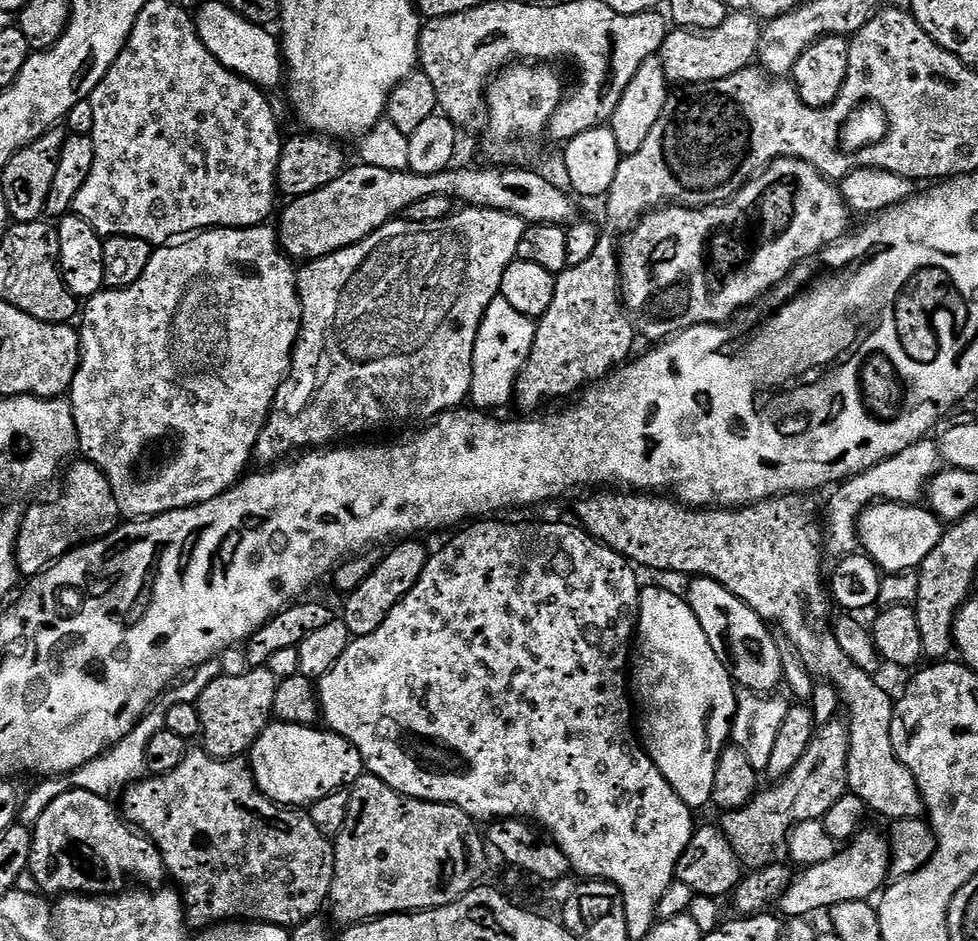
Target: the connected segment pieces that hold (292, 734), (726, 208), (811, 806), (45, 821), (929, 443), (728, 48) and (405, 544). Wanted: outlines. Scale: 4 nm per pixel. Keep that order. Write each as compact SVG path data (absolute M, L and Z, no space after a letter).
M269 722L254 741L250 767L262 795L293 810L310 806L331 792L347 789L366 772L360 751L338 733L320 726L279 722Z
M776 160L768 165L760 175L755 176L744 185L744 189L733 196L726 204L711 204L708 208L685 208L683 206L661 206L648 213L639 224L635 225L627 233L628 236L618 248L620 262L620 283L624 306L628 309L636 326L637 333L644 336L648 342L663 342L679 332L685 332L687 328L693 328L699 324L727 324L737 314L743 313L749 306L755 305L756 301L767 296L776 285L782 283L793 271L799 260L808 260L812 255L823 253L829 244L837 243L844 239L848 228L848 216L850 209L843 198L841 189L827 176L823 176L813 164L805 160Z
M843 719L831 720L828 724L821 724L812 737L810 746L802 758L798 758L798 766L790 770L784 779L777 780L771 786L757 791L755 798L745 808L738 812L724 812L718 821L720 833L728 839L734 854L740 859L745 869L755 870L777 863L779 854L787 845L788 835L796 825L807 820L823 820L824 815L840 798L848 792L848 726Z
M69 787L37 818L32 828L32 849L28 859L28 872L35 887L52 898L83 894L98 896L108 894L123 882L127 876L141 880L144 886L160 886L165 883L166 873L160 851L143 832L131 827L123 815L112 805L107 796L90 794L81 788Z
M925 438L914 446L906 446L902 454L878 462L870 470L845 480L835 489L828 504L828 524L826 520L826 552L835 558L843 558L855 553L858 548L858 525L860 515L870 504L891 502L894 504L916 504L925 495L936 473L941 471L940 446L935 439Z
M733 11L714 30L705 32L689 32L686 28L676 28L669 31L668 37L662 42L659 50L660 61L666 70L666 78L673 85L683 86L685 84L701 84L702 82L714 82L722 78L730 78L730 74L738 74L742 69L749 67L757 59L760 51L760 36L762 33L762 24L757 17L750 12Z
M404 538L399 541L397 548L392 548L381 560L375 561L372 573L363 580L353 592L347 593L342 619L348 628L349 637L374 634L382 622L386 622L386 614L394 610L394 606L418 582L422 570L428 564L429 549L419 544L419 539Z

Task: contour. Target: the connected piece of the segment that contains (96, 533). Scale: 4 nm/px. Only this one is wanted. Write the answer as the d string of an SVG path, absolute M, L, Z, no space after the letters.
M81 459L79 463L71 465L73 468L68 472L68 481L53 504L33 503L25 511L24 520L20 523L20 537L16 540L16 566L21 577L31 578L45 572L67 552L109 536L120 527L122 517L110 482L98 466L86 459Z

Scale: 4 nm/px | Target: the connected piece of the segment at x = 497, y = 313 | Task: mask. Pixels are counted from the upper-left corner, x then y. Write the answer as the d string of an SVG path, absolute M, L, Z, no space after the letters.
M498 295L486 310L480 323L478 338L474 342L472 359L471 403L480 410L496 410L503 404L511 405L516 391L516 379L530 358L534 346L537 321L531 316L518 314L506 298Z

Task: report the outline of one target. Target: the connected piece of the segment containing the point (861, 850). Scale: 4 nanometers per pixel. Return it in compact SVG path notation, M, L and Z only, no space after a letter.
M860 830L844 849L837 851L826 862L805 867L801 876L796 874L791 877L788 888L778 901L778 907L781 908L779 911L785 917L808 918L812 916L811 912L820 912L823 908L824 911L830 910L851 900L871 901L885 887L889 879L890 849L887 839L881 833L879 836L876 832Z

